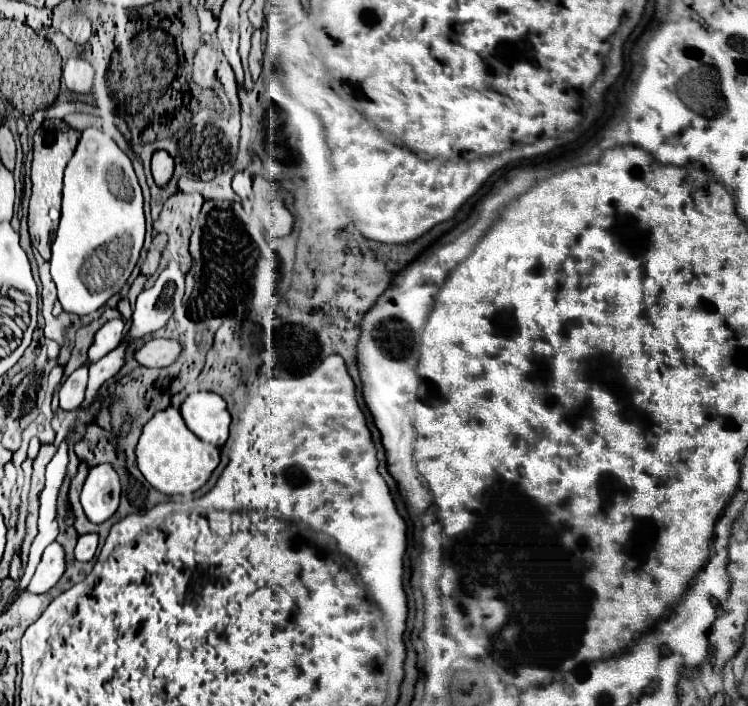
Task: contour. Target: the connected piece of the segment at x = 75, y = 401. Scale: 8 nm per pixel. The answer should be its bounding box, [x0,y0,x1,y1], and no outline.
[59,365,87,411]

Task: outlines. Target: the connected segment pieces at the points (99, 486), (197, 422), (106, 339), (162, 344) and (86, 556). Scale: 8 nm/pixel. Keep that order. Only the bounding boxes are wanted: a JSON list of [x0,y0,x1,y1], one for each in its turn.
[[81,463,121,523],[181,391,231,447],[89,319,125,363],[135,339,183,367],[75,533,99,561]]

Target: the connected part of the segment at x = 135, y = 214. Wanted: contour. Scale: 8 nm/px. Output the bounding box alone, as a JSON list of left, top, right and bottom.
[51,127,145,315]

